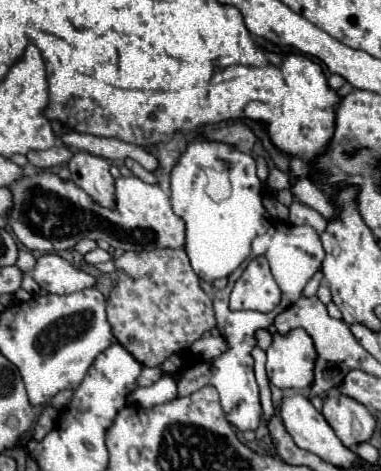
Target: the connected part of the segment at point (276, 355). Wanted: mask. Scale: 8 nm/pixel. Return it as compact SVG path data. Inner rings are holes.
M293 328L287 334L273 334L273 342L267 348L267 376L269 382L275 384L277 388L311 388L313 386L313 372L315 372L315 362L317 362L317 350L313 344L313 338L303 330L303 328Z

